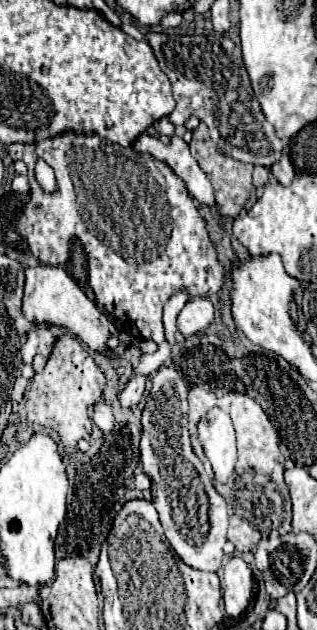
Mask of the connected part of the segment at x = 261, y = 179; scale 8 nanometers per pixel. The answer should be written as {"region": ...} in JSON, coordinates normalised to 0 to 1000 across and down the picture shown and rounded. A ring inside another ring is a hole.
{"region":[[[808,263],[795,276],[798,294],[814,297],[830,297],[845,290],[852,279],[852,270],[833,263]]]}

